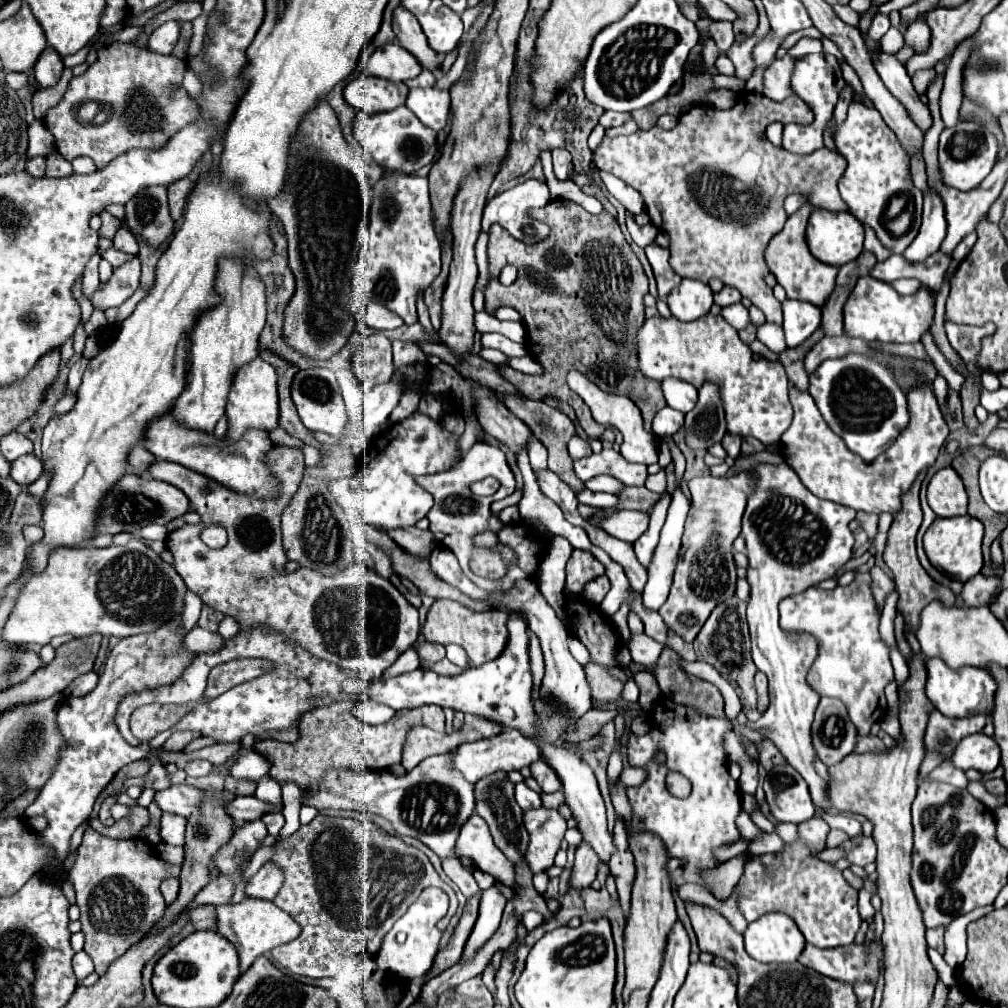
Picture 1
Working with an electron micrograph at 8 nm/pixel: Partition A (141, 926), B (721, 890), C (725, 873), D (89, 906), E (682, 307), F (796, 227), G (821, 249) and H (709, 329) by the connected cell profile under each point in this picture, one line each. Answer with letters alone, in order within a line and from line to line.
A D
B C
E
F
G
H

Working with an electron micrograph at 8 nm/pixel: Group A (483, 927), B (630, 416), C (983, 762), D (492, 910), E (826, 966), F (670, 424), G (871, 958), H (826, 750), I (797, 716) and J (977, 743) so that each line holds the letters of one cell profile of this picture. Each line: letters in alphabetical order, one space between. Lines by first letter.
A D
B
C J
E G
F
H
I

